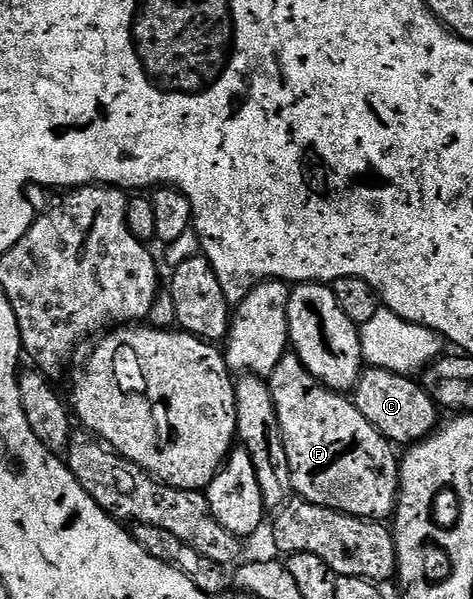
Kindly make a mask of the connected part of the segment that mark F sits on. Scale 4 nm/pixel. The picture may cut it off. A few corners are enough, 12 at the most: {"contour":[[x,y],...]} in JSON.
{"contour":[[293,354],[268,383],[294,496],[382,522],[399,453]]}

